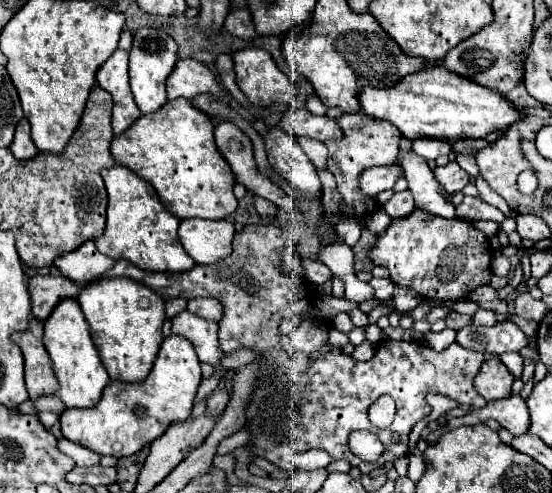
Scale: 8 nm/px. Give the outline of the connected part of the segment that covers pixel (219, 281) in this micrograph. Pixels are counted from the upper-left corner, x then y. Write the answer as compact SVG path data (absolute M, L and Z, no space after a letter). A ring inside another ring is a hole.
M245 225L243 231L235 233L233 253L229 257L213 263L213 265L195 265L193 271L185 271L185 273L153 273L153 271L145 271L145 269L135 267L131 261L119 259L113 265L113 269L109 269L105 273L105 277L131 277L131 279L151 287L155 293L161 293L165 299L167 297L183 297L189 301L195 297L217 297L223 303L225 313L231 313L231 321L219 321L219 349L223 351L223 355L231 355L235 349L247 347L247 349L255 351L261 357L259 361L265 363L269 369L273 369L273 375L275 375L275 377L269 375L257 383L255 393L247 405L245 429L251 433L251 441L249 441L251 445L247 445L247 447L251 449L253 455L271 461L273 443L289 443L295 453L303 453L309 449L323 449L331 455L331 459L347 459L351 463L351 467L357 467L361 473L369 475L375 469L383 469L383 467L395 463L399 457L405 457L409 453L409 433L411 433L413 425L431 413L431 407L425 401L427 393L451 395L451 399L455 399L457 403L467 403L475 409L479 409L487 403L473 387L473 379L485 361L485 357L481 353L465 349L457 343L453 343L449 349L437 353L437 351L429 349L423 341L415 343L415 341L387 339L381 343L381 347L373 355L373 359L369 359L365 363L355 361L351 355L345 355L341 349L329 345L329 341L327 341L329 333L321 331L321 325L329 325L329 323L321 321L315 315L315 303L313 303L317 299L315 293L309 295L307 291L303 291L303 297L295 299L297 301L297 315L303 317L303 321L293 333L283 335L279 331L279 323L283 319L295 317L295 301L289 303L289 307L283 311L283 285L301 285L303 283L303 279L299 279L295 275L287 275L283 271L283 251L285 251L285 239L283 239L283 231L279 227L275 227L275 225ZM381 395L391 395L393 401L397 403L397 417L393 419L391 427L387 427L387 429L373 427L369 417L367 417L369 405L373 405L375 399ZM355 429L369 429L369 431L373 429L373 433L385 445L385 453L383 453L381 461L363 463L361 459L357 459L349 451L347 437ZM393 433L401 435L399 445L391 443Z

